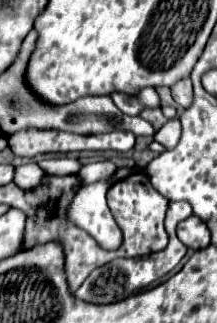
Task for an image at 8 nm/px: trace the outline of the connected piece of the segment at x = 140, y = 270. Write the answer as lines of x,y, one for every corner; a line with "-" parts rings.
171,202
165,216
165,230
169,234
167,248
161,250
161,252
143,256
143,258
117,258
117,260
93,270
87,276
87,280
81,284
81,288
75,292
75,298
83,300
83,302
91,302
91,304
111,304
111,302
125,300
133,292
137,292
141,288
147,288
155,280
163,278
167,272
171,272
179,264
179,260
187,252
187,246
177,240
176,228
181,220
185,220
191,214
193,214
193,210
191,210
191,206
187,202

